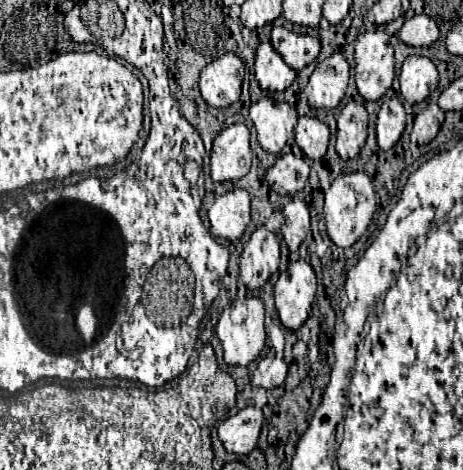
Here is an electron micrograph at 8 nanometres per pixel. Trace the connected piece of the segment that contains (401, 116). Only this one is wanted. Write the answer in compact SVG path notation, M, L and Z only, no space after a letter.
M397 98L387 100L377 116L377 144L383 152L391 150L405 130L405 110Z

